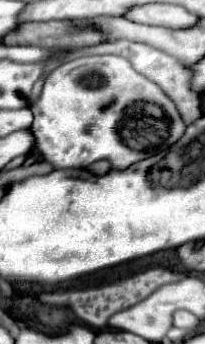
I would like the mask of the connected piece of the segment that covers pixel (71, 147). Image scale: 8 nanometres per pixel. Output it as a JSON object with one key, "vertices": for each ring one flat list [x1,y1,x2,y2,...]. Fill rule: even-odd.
{"vertices":[[117,55,81,57,61,65,61,69,55,69,45,79,43,91,31,111,31,133,37,139,37,149,55,169,81,169,99,159,107,159,113,169,127,169,129,165,171,147,187,129,175,103,163,93,163,89,145,75,137,73,129,61]]}

